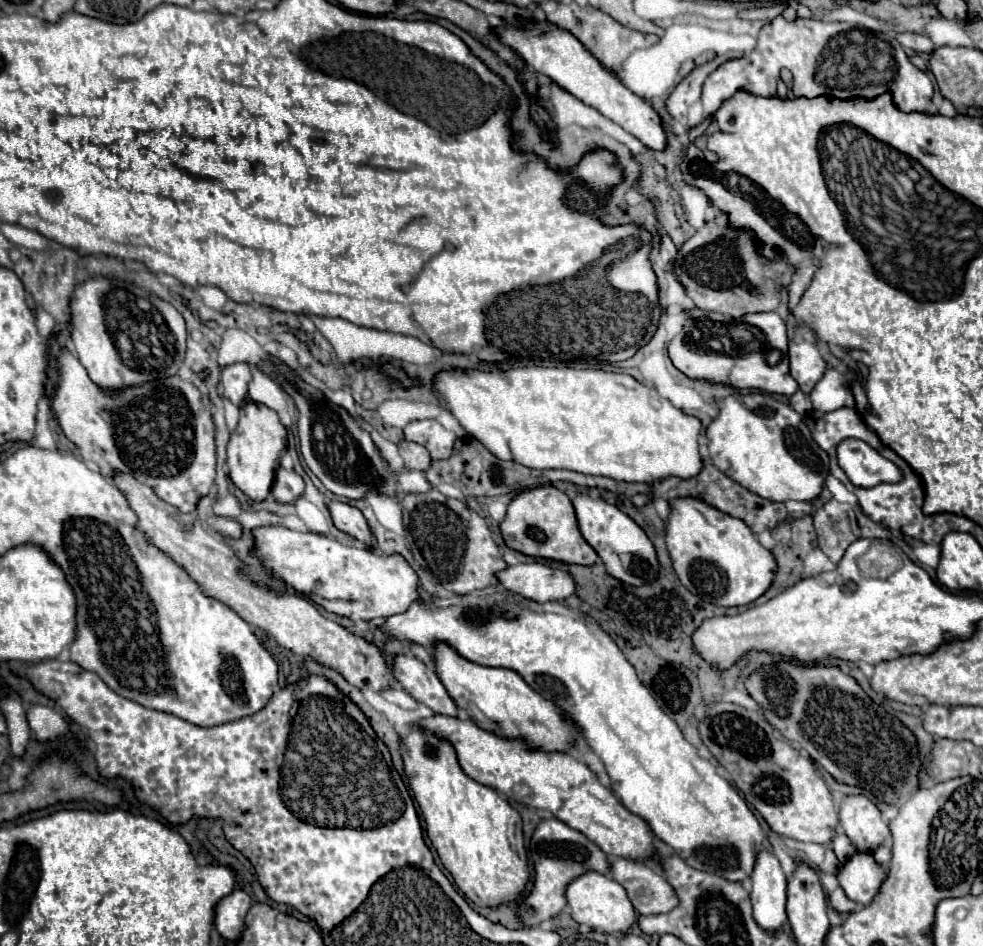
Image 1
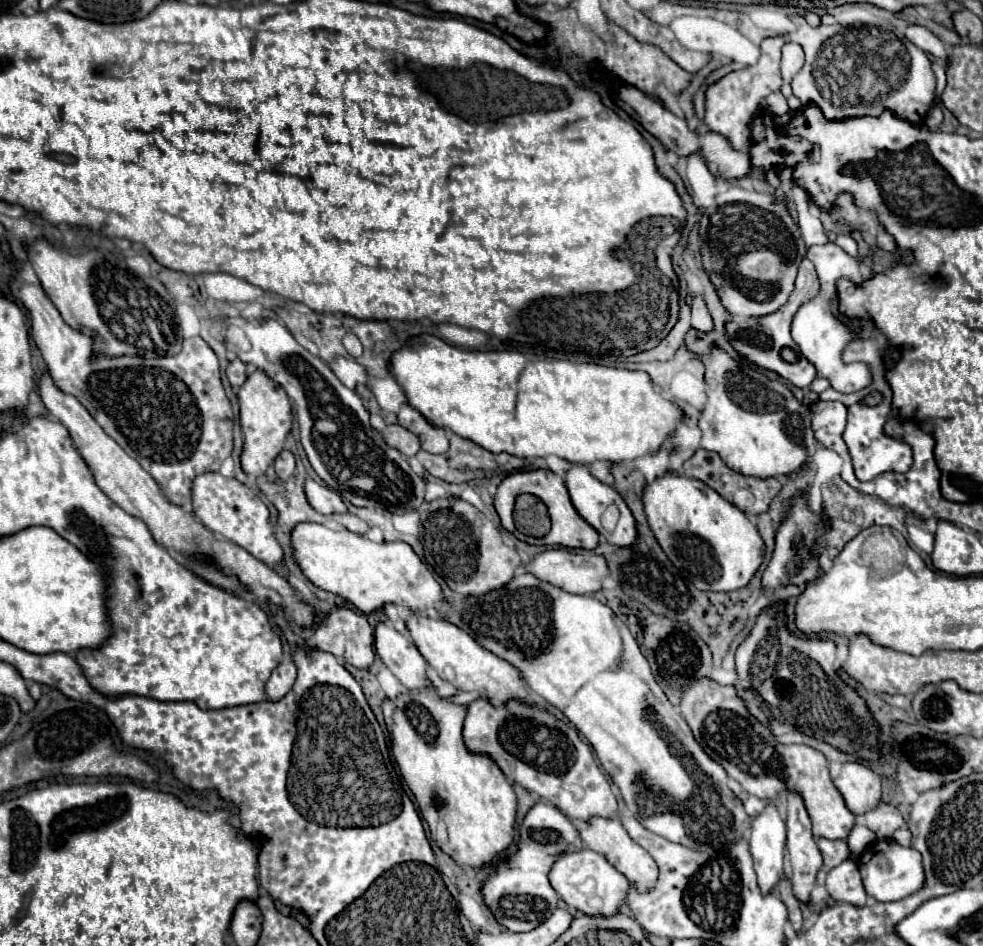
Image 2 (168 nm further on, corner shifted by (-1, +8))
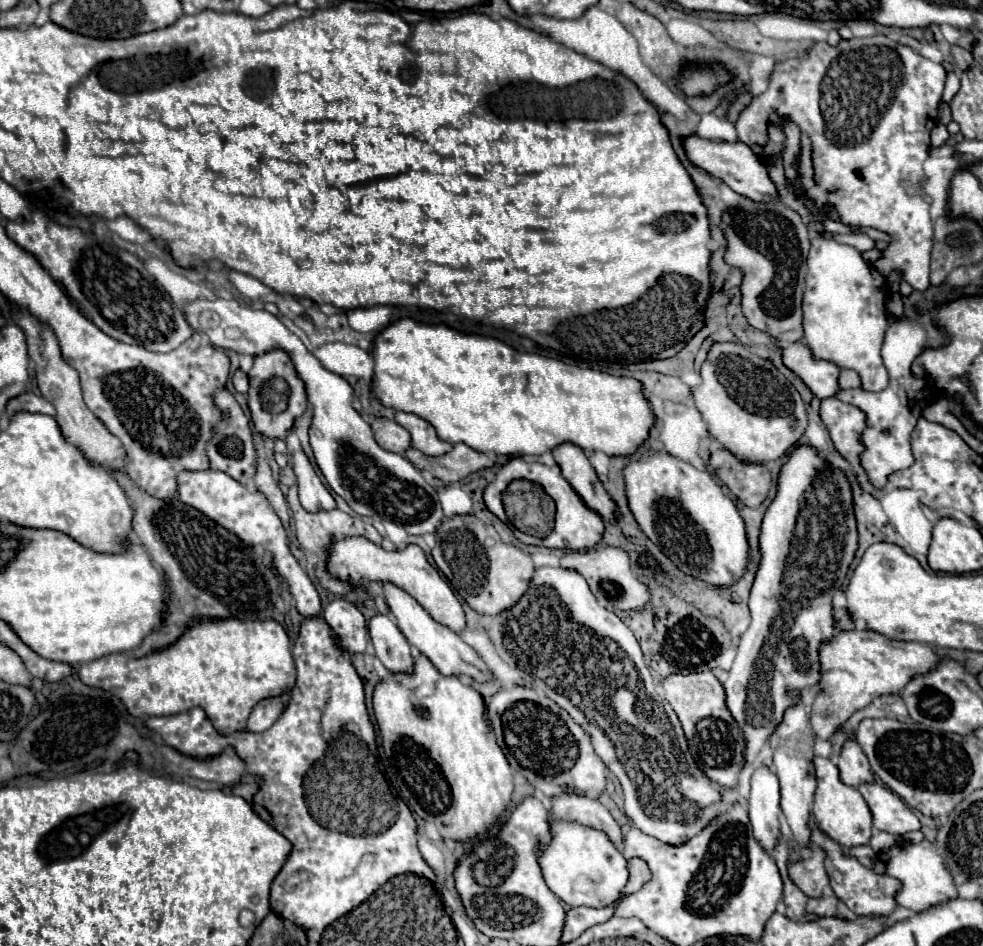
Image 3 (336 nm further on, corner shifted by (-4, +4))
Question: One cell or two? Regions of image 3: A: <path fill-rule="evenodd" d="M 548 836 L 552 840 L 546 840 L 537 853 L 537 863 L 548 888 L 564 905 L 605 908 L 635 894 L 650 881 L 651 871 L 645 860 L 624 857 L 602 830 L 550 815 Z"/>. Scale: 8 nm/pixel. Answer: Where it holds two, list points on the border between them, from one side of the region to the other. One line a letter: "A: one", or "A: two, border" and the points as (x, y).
A: two, border (627, 859), (628, 877), (619, 893), (619, 898)

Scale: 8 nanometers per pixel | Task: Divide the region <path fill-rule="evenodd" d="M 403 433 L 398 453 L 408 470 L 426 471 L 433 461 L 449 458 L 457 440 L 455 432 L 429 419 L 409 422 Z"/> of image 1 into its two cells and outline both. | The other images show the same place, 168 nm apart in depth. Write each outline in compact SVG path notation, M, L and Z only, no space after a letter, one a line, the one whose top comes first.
M413 420L403 428L404 439L421 444L433 461L447 459L453 452L456 433L435 420Z
M406 439L399 440L398 453L408 470L426 471L433 462L428 449L421 444L409 442Z

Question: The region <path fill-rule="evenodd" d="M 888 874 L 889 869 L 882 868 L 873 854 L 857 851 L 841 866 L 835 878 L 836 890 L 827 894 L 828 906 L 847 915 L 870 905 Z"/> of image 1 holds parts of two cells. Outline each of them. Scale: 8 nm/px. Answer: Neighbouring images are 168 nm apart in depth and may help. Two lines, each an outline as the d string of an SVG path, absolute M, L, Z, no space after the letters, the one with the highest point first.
M857 851L841 866L835 882L844 889L848 899L867 906L880 893L888 874L889 869L882 868L873 854Z
M836 884L835 889L832 894L830 892L827 894L828 906L846 915L860 909L859 903L848 899L848 896L846 896L844 889L840 885Z

